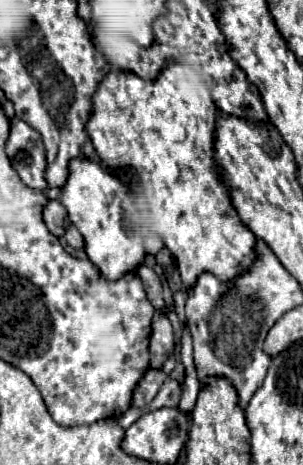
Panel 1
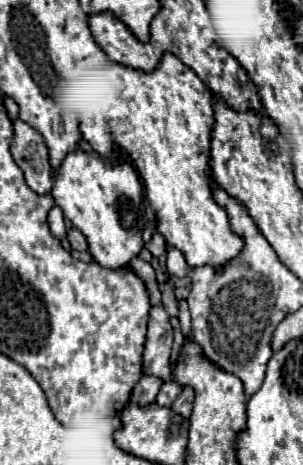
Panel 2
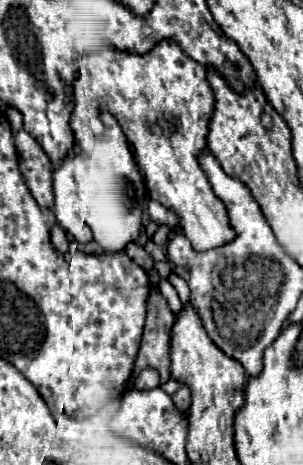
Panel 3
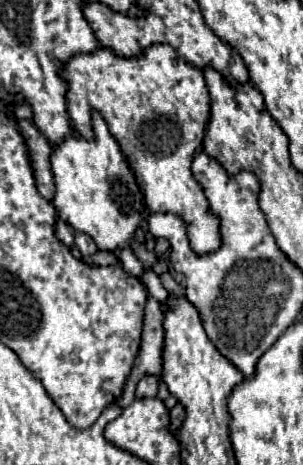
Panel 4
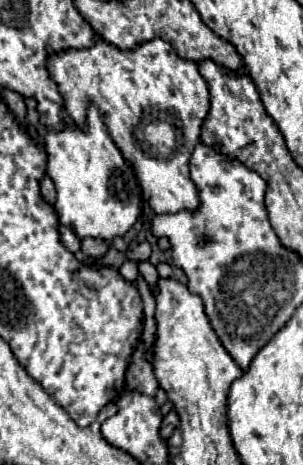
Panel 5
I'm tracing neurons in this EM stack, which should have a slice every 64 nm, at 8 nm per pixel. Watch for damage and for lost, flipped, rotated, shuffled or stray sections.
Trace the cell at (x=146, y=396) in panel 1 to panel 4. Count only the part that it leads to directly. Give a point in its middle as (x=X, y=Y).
(x=149, y=386)

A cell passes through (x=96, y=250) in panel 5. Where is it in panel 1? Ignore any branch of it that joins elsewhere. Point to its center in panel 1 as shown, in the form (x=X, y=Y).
(x=75, y=239)

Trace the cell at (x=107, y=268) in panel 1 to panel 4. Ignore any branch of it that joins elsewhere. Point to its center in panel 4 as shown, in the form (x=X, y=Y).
(x=97, y=193)

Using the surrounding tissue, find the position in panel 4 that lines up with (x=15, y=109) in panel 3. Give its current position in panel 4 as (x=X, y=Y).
(x=16, y=99)

